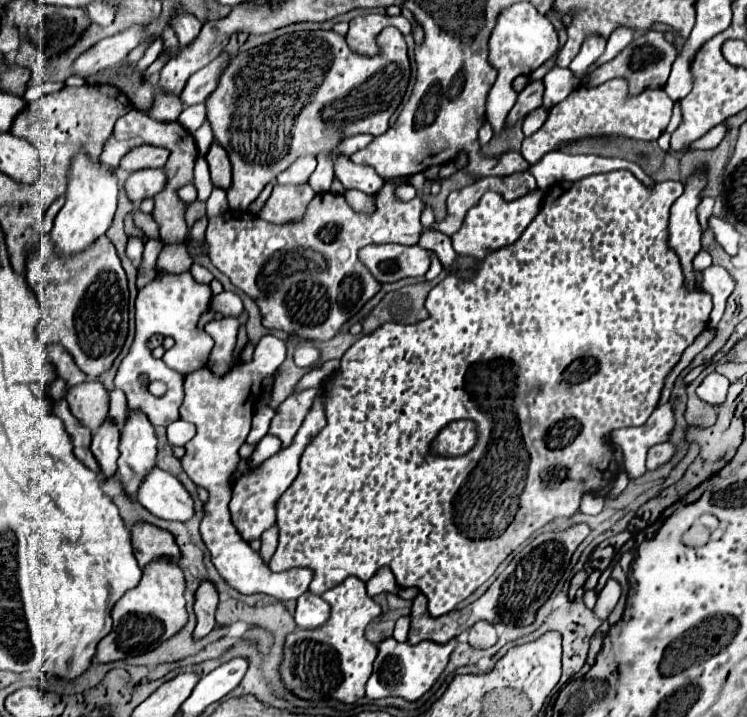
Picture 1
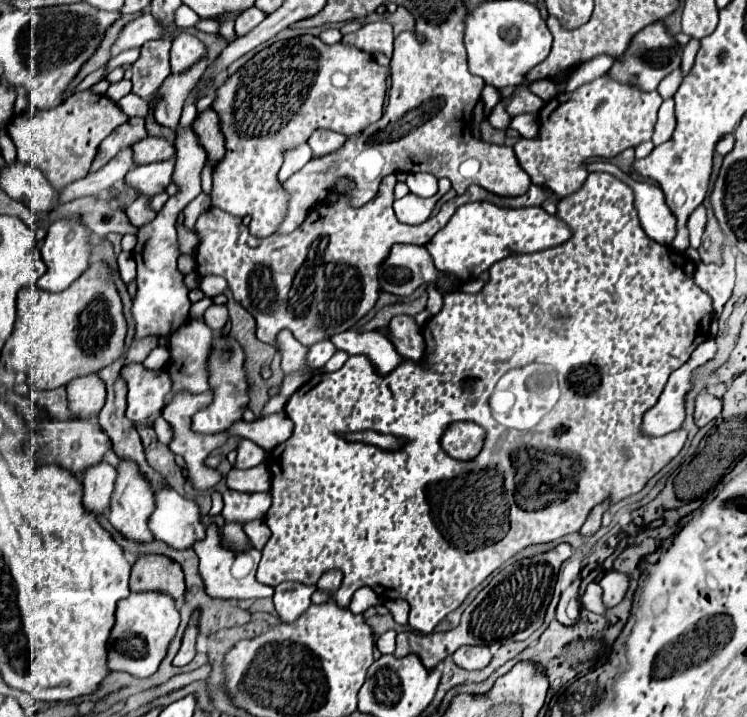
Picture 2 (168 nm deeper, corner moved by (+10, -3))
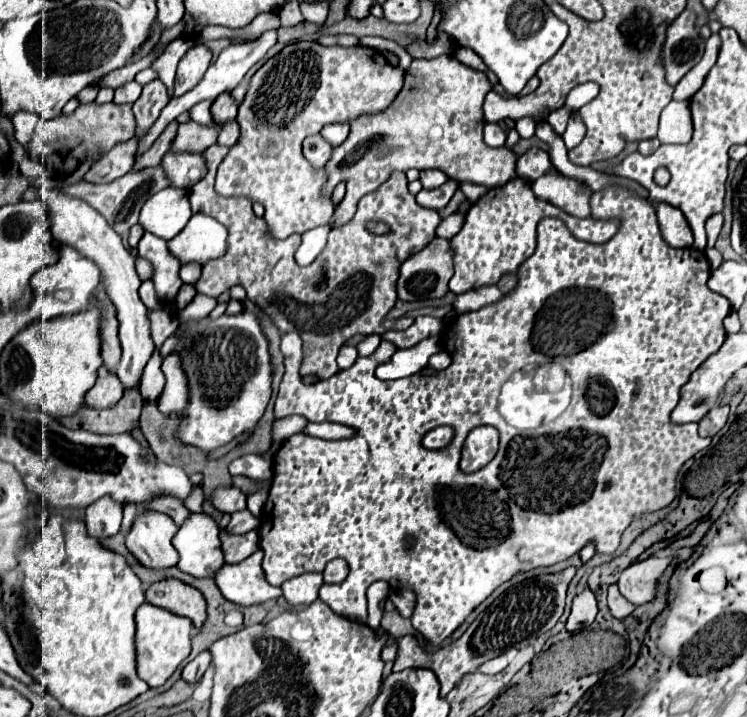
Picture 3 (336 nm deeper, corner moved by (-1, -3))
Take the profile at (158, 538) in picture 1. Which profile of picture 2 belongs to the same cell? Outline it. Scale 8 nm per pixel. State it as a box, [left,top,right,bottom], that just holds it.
[131,555,185,601]

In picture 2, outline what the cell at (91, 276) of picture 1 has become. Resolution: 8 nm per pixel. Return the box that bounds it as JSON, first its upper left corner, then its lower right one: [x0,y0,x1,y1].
[1,263,127,391]

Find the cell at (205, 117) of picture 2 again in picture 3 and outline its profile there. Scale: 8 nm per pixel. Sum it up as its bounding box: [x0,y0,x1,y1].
[210,93,238,125]

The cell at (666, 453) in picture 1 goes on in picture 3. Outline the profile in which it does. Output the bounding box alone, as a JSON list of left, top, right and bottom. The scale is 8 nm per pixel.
[260,185,730,643]

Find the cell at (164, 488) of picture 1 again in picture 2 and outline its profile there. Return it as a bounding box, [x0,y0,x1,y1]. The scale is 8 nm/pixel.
[149,487,205,549]

